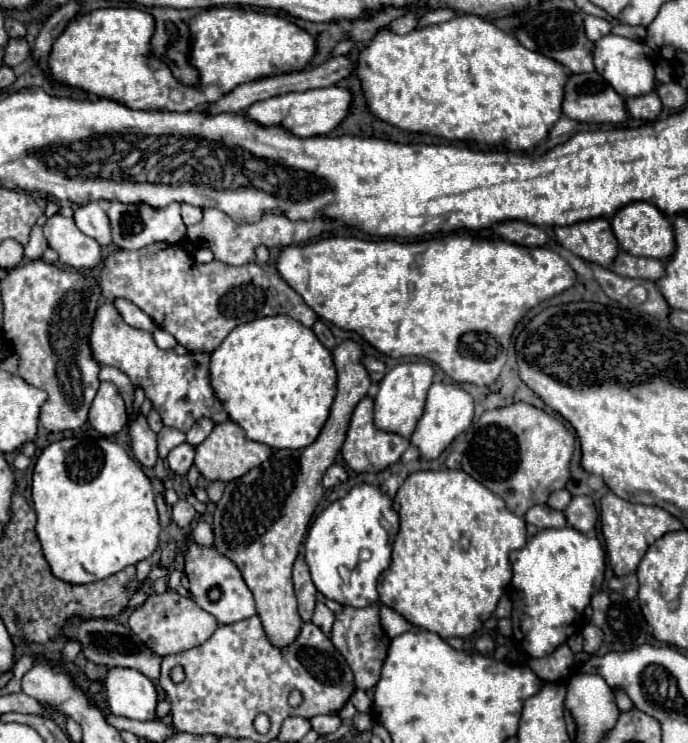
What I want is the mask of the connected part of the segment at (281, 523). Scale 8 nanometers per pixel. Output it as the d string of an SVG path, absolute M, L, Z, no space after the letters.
M344 342L332 350L338 372L338 392L318 440L302 450L276 450L262 466L228 482L216 504L212 522L216 550L242 572L246 586L254 594L264 632L276 648L290 646L298 638L302 626L292 586L292 564L322 498L322 476L326 468L334 464L344 444L352 410L366 398L370 388L370 378L360 356L362 350L356 342Z

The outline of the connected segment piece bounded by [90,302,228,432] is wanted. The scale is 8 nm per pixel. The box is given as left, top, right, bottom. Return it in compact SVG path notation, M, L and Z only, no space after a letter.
M108 302L98 306L98 312L92 320L90 350L92 358L100 366L108 364L122 370L136 388L142 388L146 392L152 408L162 416L164 426L188 432L200 418L210 418L214 424L228 420L228 414L216 400L214 390L208 382L208 354L178 356L174 350L158 348L150 332L124 324L122 316Z

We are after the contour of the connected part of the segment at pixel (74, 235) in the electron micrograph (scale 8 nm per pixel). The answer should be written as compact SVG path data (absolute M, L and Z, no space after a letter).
M54 214L48 218L42 230L48 246L58 254L60 264L86 272L102 262L102 246L94 238L82 234L72 218Z

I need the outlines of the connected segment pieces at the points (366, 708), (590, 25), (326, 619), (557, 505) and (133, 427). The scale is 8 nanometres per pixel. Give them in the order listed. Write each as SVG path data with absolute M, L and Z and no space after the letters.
M356 690L356 692L354 692L354 696L350 698L350 702L356 706L356 710L358 710L358 712L366 712L366 714L368 714L368 712L370 712L370 708L372 708L370 698L368 698L362 690Z
M586 16L586 18L584 18L584 26L586 26L586 36L588 36L592 42L600 40L602 36L610 34L610 30L612 30L612 24L610 24L608 20L596 18L596 16Z
M318 602L316 610L314 610L314 616L312 616L312 624L322 628L322 632L326 636L330 636L330 630L332 630L332 624L334 624L334 612L328 606L324 606L322 602Z
M558 490L558 492L552 492L552 494L550 494L548 506L554 508L554 510L564 510L570 500L572 500L572 494L570 494L568 490Z
M140 414L132 424L128 424L128 430L136 460L146 468L154 468L158 462L158 442L156 434L146 424L146 418Z

